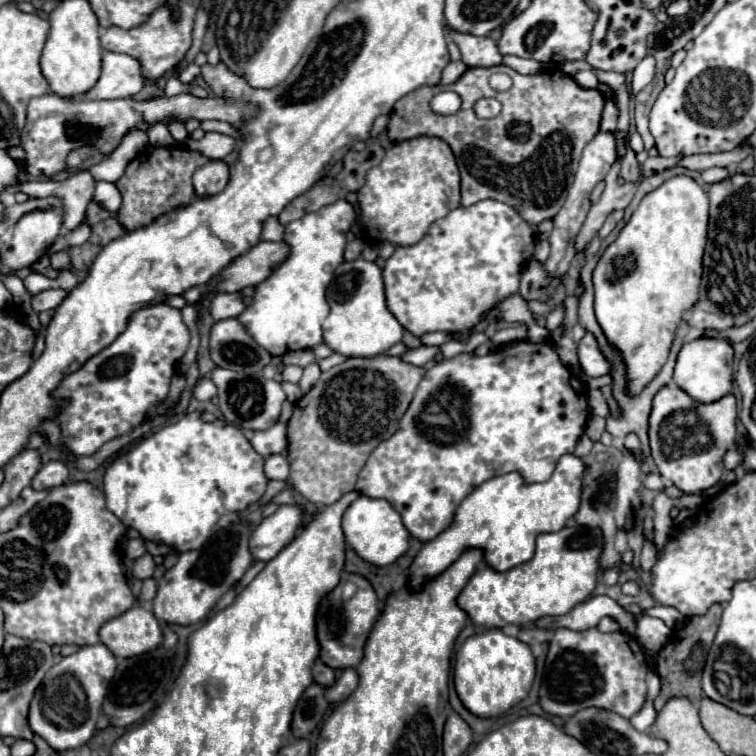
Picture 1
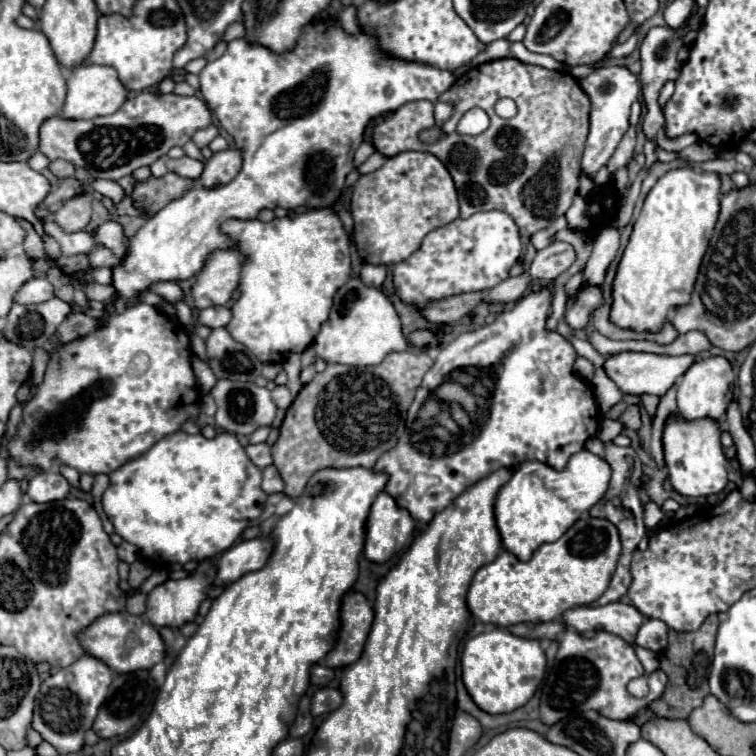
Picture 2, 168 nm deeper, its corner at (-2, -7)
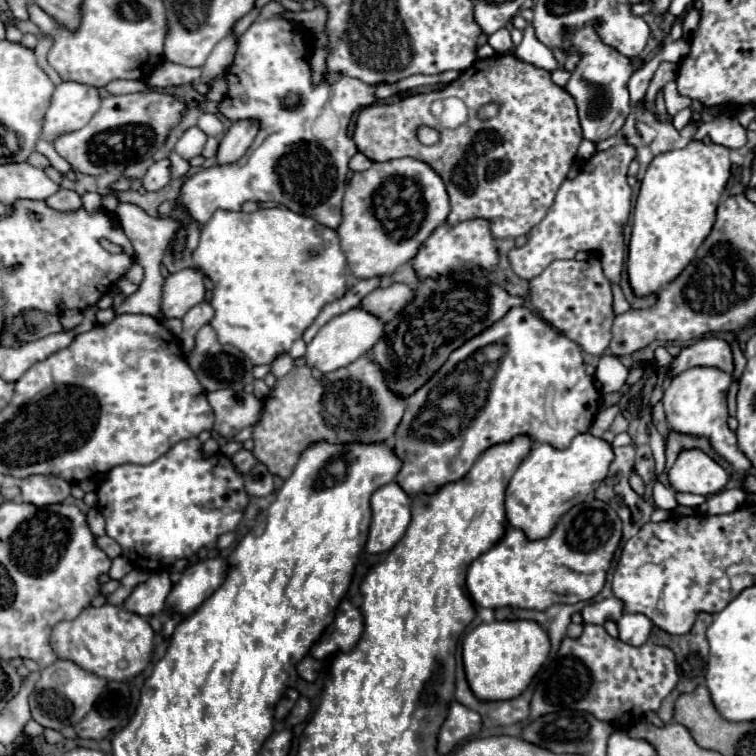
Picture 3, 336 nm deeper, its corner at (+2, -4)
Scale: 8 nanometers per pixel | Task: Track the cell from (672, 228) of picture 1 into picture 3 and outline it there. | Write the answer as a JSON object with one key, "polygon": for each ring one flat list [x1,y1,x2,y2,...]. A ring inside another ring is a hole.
{"polygon":[[689,141,687,147,659,153,649,163,647,173,641,181,641,191,639,191,635,213,633,213,629,259,627,259,629,283,637,295,657,293,663,285,671,283,689,265,689,261,695,257,695,251,711,233,711,227,715,223,715,209,719,205,727,179,731,177,729,153,731,149,717,143,705,145,703,141]]}

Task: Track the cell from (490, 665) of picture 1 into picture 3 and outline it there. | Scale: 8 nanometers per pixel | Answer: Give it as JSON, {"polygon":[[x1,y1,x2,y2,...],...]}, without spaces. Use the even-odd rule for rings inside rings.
{"polygon":[[515,619,481,623,463,639,463,665,467,681,473,693,483,701,503,701,519,697,527,689,539,667,545,663,549,649,551,643,547,631,535,621]]}

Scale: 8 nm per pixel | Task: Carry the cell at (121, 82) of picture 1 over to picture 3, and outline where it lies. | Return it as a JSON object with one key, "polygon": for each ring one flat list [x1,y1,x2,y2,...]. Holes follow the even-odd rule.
{"polygon":[[73,81,57,85,51,97,51,105,45,113,41,137,47,143,53,143,63,133,81,129,99,109,99,103,101,103,99,89,91,85,81,85]]}

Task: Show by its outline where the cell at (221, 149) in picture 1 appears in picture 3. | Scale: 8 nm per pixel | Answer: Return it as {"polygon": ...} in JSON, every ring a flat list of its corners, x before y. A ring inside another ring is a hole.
{"polygon":[[201,113,197,127,209,137,215,137,215,135,223,133,223,125,221,125,221,121,219,121,219,117,215,113]]}

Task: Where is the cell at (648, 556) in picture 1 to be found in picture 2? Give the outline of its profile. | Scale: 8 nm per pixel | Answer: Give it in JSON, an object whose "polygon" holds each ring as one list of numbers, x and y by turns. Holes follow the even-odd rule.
{"polygon":[[647,504,645,506,645,528,647,528,647,532,649,534,653,534,653,530,655,530,655,526,659,524,659,520,661,518,665,518,665,514,661,512,661,508,657,506,657,504]]}

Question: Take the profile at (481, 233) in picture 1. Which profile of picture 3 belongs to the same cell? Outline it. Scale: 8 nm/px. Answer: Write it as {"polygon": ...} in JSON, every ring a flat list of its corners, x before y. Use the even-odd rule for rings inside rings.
{"polygon":[[473,219,473,221,463,221,457,225,441,225,433,231,433,235,421,245,419,253,413,259,413,267,417,275,423,277,433,277,437,279,439,275,449,275,451,271,461,271,469,269,471,265,481,265,489,273,497,267,497,249,493,245,493,235,489,231,489,223,483,219]]}

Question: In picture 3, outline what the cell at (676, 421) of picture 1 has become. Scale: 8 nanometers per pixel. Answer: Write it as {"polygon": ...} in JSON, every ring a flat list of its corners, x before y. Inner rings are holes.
{"polygon":[[699,449,683,451,675,465,667,471,667,481,673,491,713,495,725,489,727,471]]}

